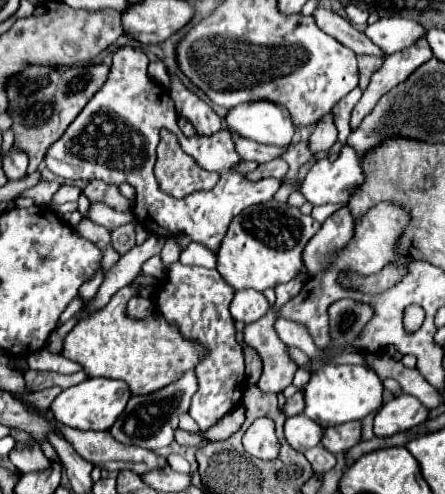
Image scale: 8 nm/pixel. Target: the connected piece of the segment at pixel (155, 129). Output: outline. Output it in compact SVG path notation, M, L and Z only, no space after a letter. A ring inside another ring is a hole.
M117 49L113 53L113 65L105 85L85 105L85 111L81 111L81 115L77 115L77 119L69 125L69 131L65 131L65 135L57 143L53 143L53 147L49 147L49 151L45 153L45 165L51 173L69 181L101 179L113 185L129 183L137 191L133 215L151 233L161 237L175 237L179 233L187 233L193 241L201 241L209 249L217 251L231 219L251 205L273 199L273 195L281 187L281 181L247 181L241 173L233 171L233 165L241 159L227 131L219 131L209 137L183 135L177 125L177 111L173 107L169 91L161 89L149 79L147 65L149 59L141 49ZM163 127L167 127L179 137L183 151L189 153L203 169L219 171L221 177L213 187L213 195L187 195L183 199L177 199L161 191L153 175L153 165L155 149L159 143L159 131ZM75 143L79 145L77 157L73 155Z

